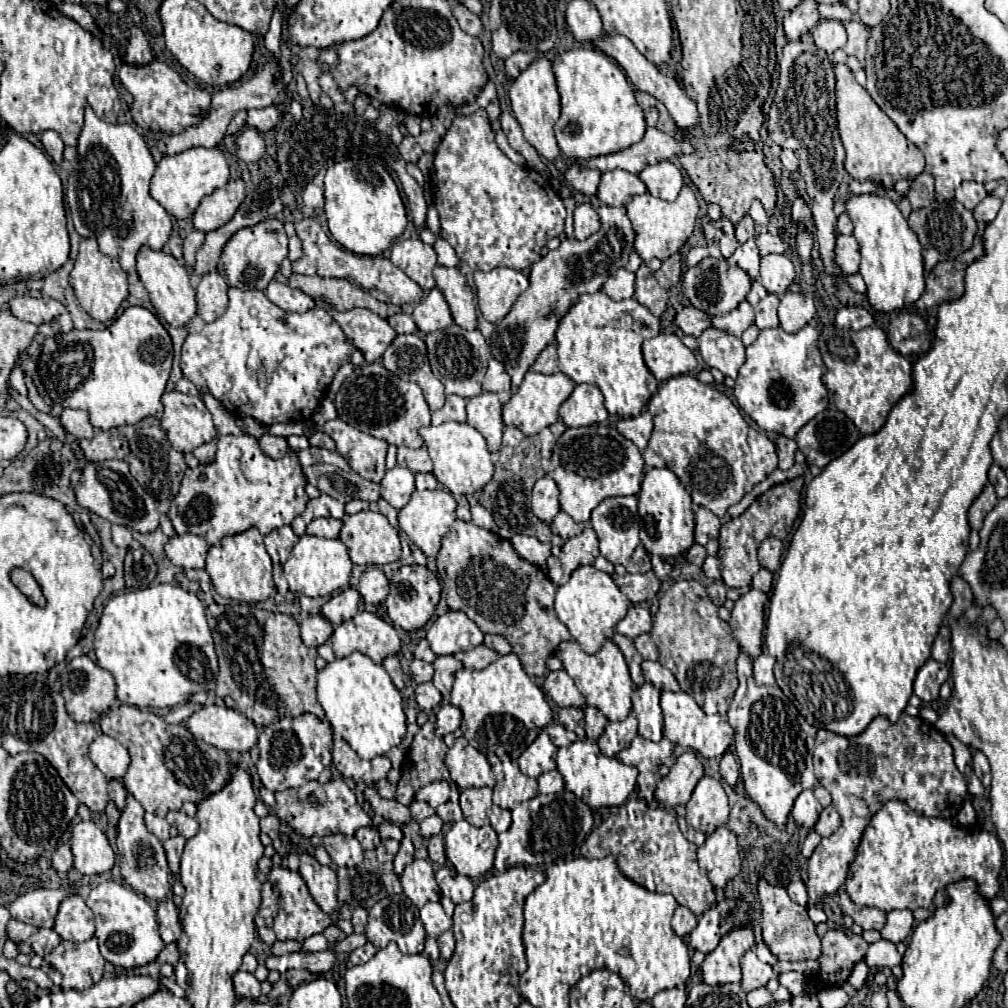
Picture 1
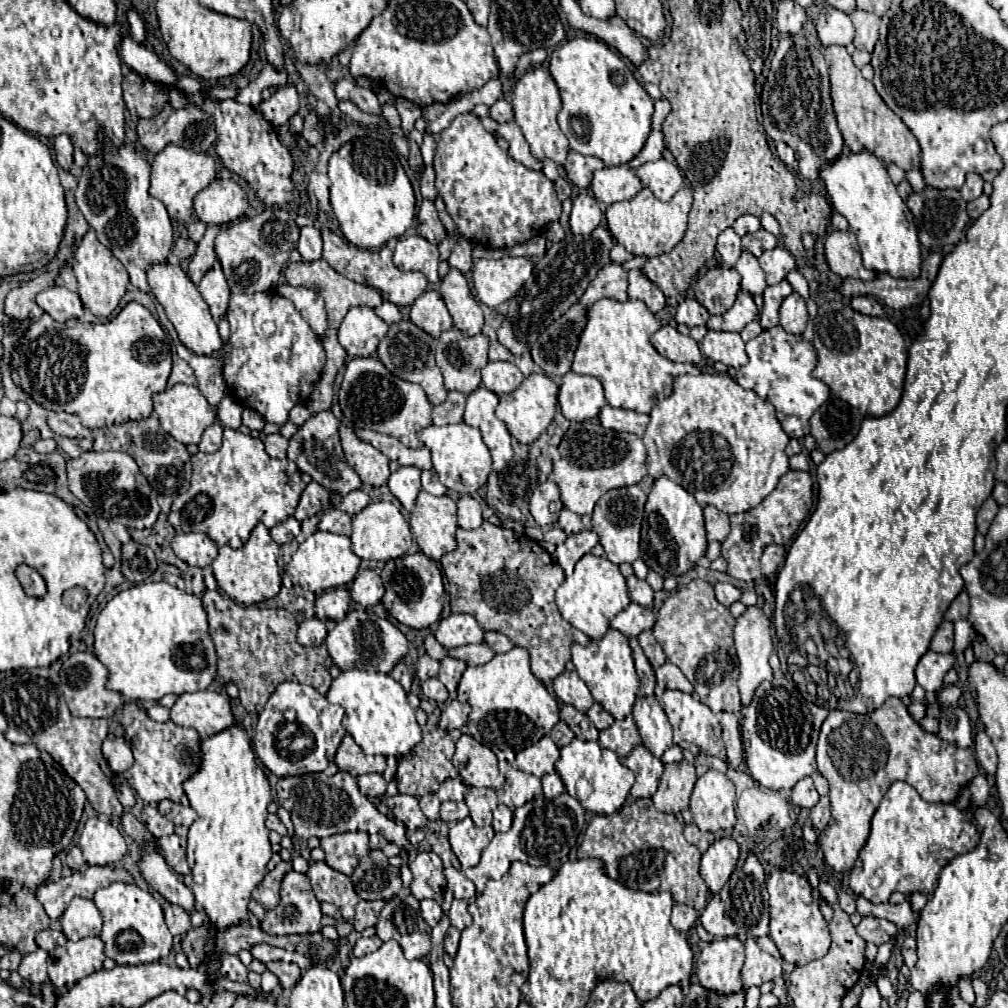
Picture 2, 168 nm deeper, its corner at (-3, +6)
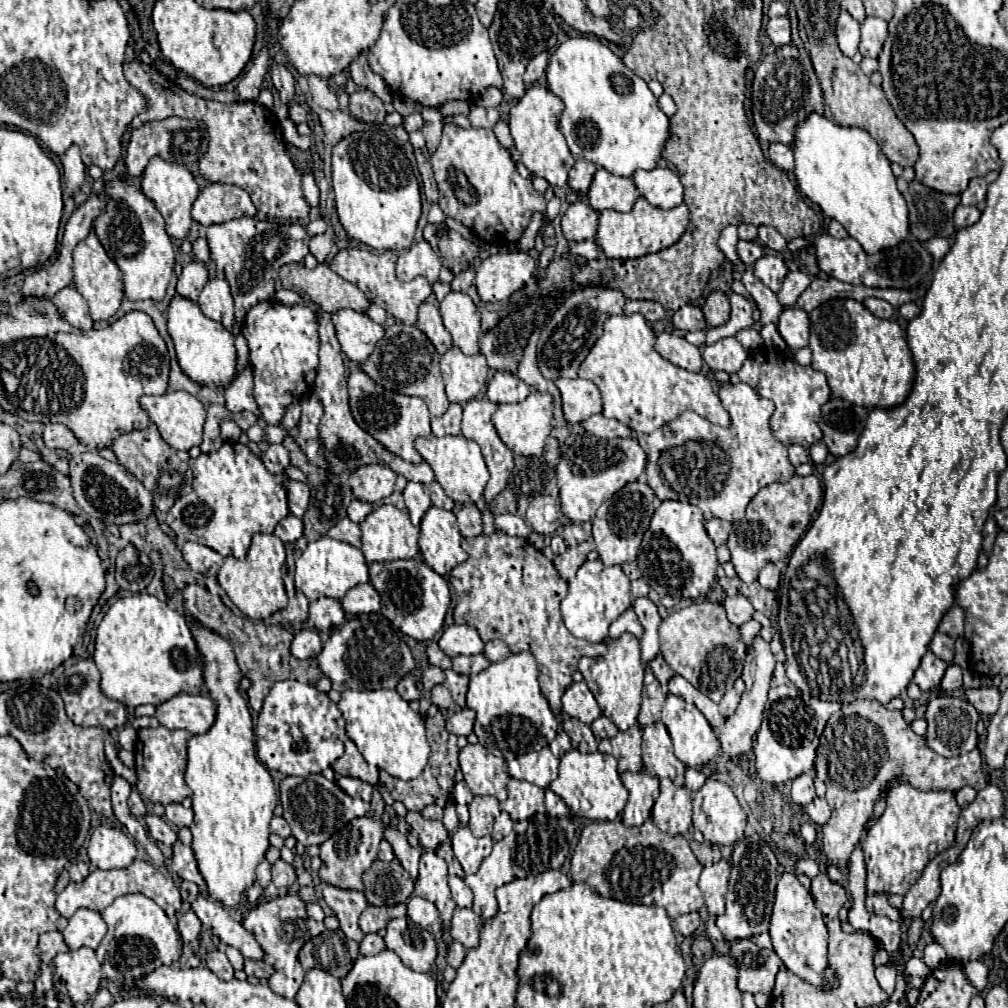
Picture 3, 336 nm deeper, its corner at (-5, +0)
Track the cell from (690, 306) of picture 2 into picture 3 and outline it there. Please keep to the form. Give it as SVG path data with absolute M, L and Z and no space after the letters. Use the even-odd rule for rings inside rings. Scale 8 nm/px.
M683 305L679 311L675 311L673 315L673 325L681 331L705 331L707 323L705 317L701 313L701 309L697 305Z

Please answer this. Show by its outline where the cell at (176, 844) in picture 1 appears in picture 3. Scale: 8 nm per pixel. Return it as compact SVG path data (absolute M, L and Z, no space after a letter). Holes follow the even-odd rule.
M177 841L173 845L173 871L181 877L181 879L187 879L187 881L193 881L199 885L199 889L207 889L199 869L197 869L197 861L195 861L195 855L191 851L191 847L183 845L181 841Z

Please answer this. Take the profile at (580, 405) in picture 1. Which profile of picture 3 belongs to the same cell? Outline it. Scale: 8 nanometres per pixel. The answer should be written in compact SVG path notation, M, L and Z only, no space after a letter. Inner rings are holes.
M557 379L555 381L561 399L563 399L563 413L565 419L573 425L581 423L583 419L601 413L601 393L595 383L587 379Z

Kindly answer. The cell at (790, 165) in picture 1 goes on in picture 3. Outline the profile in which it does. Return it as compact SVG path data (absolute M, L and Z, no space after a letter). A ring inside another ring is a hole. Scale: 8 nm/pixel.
M773 143L769 147L769 159L783 171L791 171L791 167L793 167L793 151L789 145Z

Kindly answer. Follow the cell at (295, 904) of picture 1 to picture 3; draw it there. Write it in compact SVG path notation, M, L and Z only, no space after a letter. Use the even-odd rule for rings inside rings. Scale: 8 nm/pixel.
M289 893L285 897L275 897L267 903L257 905L255 909L249 911L249 915L243 919L243 927L255 935L257 943L261 945L265 957L263 961L271 967L275 967L273 975L267 979L269 989L275 995L281 995L285 999L293 999L303 983L305 971L301 969L301 963L297 959L299 949L305 945L305 941L309 941L311 937L317 937L321 931L325 931L325 925L321 921L309 919L307 911L305 911L305 903L301 901L299 895Z

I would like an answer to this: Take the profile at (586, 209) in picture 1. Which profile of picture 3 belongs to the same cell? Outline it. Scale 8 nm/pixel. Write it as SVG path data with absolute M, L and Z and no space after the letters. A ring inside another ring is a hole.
M583 201L571 203L561 217L563 235L567 237L567 241L593 239L597 231L597 219L599 219L599 213L587 203Z

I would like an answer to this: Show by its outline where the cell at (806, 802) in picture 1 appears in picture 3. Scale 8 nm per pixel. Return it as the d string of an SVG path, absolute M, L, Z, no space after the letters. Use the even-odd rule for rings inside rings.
M803 773L793 779L791 785L791 799L797 805L807 805L811 799L815 799L815 787L813 787L813 773Z

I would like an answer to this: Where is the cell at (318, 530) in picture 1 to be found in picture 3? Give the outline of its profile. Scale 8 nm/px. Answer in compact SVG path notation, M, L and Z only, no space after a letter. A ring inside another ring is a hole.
M341 519L335 527L331 527L331 531L327 533L331 539L337 539L337 541L345 541L353 547L361 547L361 531L359 531L359 525L353 523L351 519Z

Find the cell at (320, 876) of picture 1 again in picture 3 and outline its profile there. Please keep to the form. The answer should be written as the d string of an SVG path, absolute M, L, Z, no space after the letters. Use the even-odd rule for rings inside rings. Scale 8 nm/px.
M321 883L323 899L331 907L331 911L337 915L341 923L341 931L355 941L361 941L365 935L359 927L359 915L367 907L367 899L359 891L343 891L339 887L331 887L327 883Z

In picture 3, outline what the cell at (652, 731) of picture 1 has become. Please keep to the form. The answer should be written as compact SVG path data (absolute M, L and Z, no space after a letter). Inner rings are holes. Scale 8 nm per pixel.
M653 723L643 729L643 763L645 771L653 777L669 777L677 787L685 785L685 765L673 755L671 737L663 723Z

